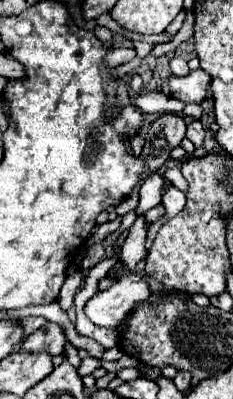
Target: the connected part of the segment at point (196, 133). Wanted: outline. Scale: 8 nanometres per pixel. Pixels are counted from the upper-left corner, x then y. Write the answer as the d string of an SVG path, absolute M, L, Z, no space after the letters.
M192 121L192 123L188 125L186 137L188 137L196 147L200 147L200 145L202 145L204 135L206 135L206 131L204 131L204 127L202 127L202 123L200 123L200 121Z

